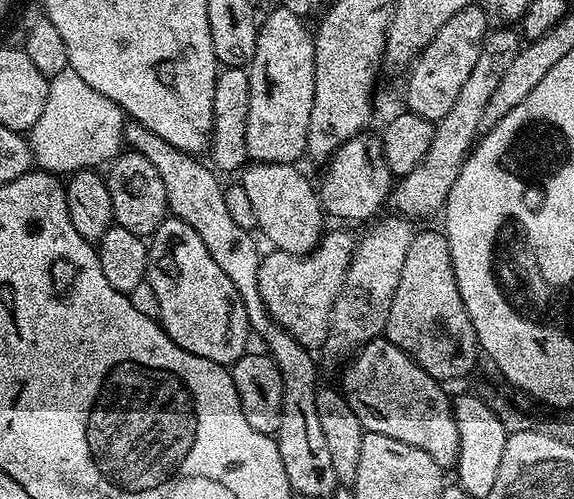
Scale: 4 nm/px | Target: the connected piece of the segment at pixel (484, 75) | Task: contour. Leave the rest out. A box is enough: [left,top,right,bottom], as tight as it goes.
[390,27,522,219]

